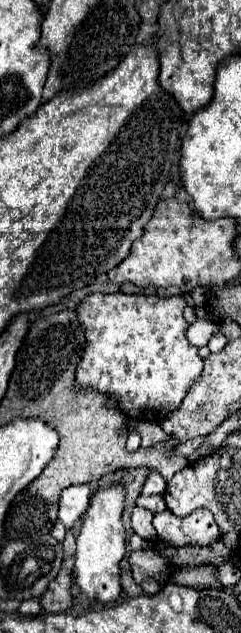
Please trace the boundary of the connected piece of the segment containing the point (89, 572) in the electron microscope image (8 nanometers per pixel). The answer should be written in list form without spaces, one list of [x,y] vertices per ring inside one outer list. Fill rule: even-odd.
[[[109,484],[91,494],[89,508],[83,516],[83,526],[77,536],[77,554],[75,554],[75,586],[93,602],[113,602],[121,594],[121,570],[119,562],[125,556],[125,526],[121,514],[125,508],[125,486]]]

